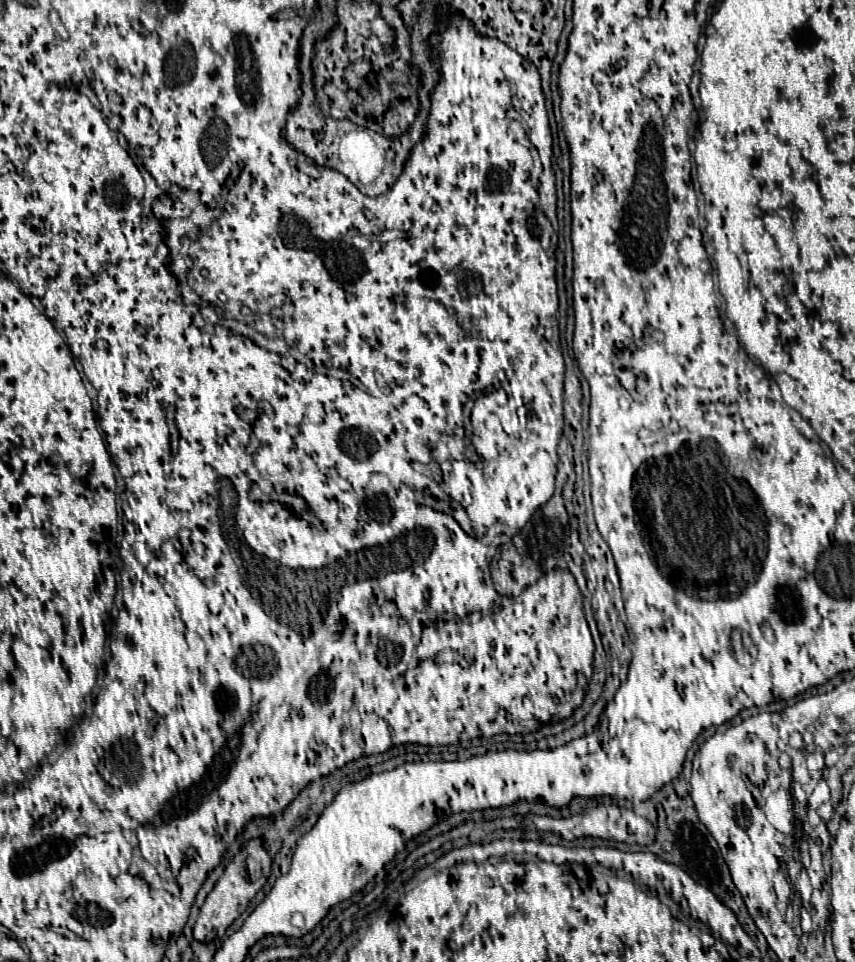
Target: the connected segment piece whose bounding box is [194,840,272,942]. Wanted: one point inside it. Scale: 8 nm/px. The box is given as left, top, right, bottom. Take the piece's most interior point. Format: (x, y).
(245, 875)

